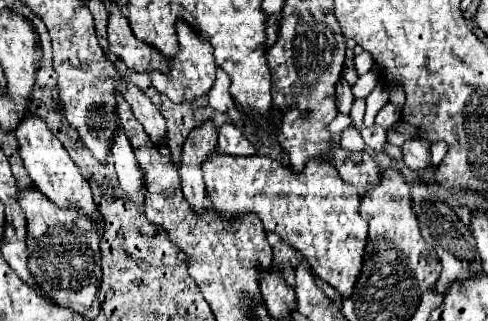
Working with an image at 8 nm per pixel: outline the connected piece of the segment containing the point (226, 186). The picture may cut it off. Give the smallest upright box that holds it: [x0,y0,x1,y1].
[204,149,368,297]

